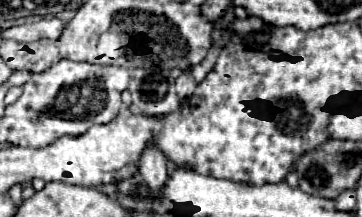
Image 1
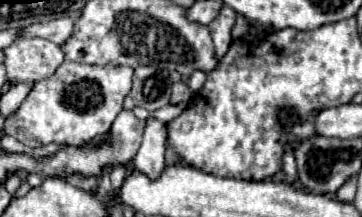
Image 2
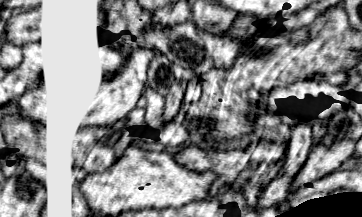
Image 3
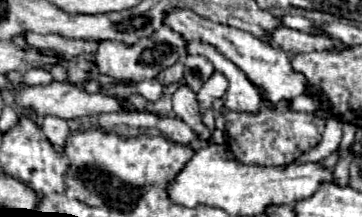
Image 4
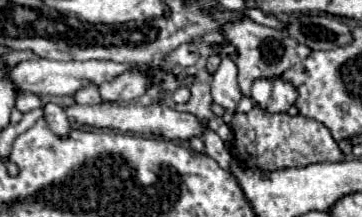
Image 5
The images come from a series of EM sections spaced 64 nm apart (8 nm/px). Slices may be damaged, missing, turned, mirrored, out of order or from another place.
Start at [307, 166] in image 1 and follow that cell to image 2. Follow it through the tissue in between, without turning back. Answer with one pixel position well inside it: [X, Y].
[324, 165]

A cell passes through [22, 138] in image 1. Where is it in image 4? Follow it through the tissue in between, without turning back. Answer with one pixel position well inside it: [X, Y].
[243, 96]

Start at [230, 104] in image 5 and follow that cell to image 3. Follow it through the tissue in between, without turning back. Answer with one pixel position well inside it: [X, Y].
[155, 103]

